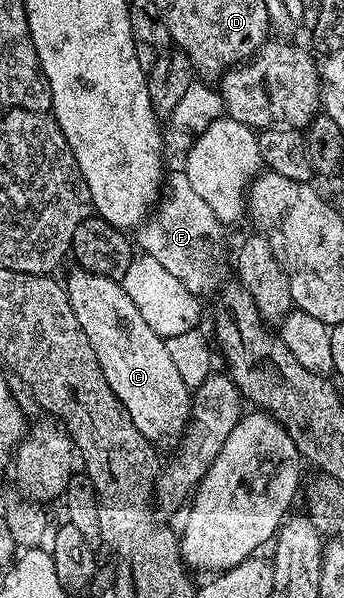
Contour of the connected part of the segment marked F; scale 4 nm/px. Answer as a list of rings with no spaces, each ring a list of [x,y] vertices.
[[[184,171],[168,174],[167,180],[163,185],[163,192],[155,206],[155,211],[150,212],[149,216],[137,226],[135,230],[135,245],[138,250],[146,257],[154,257],[161,266],[187,291],[191,291],[198,299],[212,298],[220,290],[225,277],[225,233],[221,221],[215,219],[215,214],[207,207],[206,202],[194,192],[191,183],[187,183],[187,175]]]

